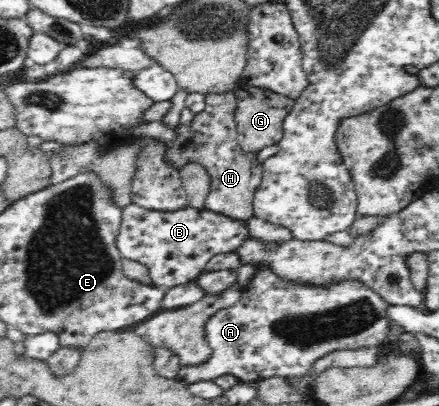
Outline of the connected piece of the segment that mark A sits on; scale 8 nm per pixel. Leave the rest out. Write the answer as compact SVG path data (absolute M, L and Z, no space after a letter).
M269 265L257 267L249 284L242 288L240 299L206 320L204 336L212 350L209 359L200 366L181 367L177 381L189 386L197 381L213 381L221 375L233 375L241 383L257 383L271 377L304 377L313 371L317 360L334 350L381 346L391 332L387 307L387 301L379 293L359 280L307 285L281 279Z

